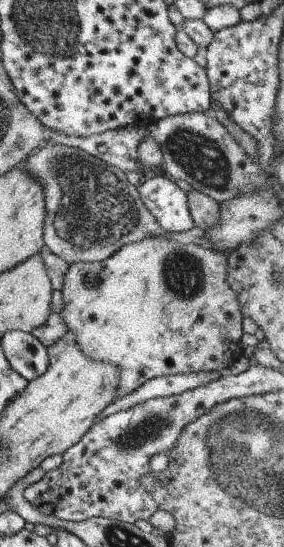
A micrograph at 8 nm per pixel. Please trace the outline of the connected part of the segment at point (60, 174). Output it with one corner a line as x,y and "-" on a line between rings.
53,143
53,146
27,156
23,164
24,171
42,183
46,209
44,248
68,266
79,262
102,262
125,244
157,236
209,248
204,230
197,226
181,232
163,230
140,200
137,188
127,181
125,173
83,150

